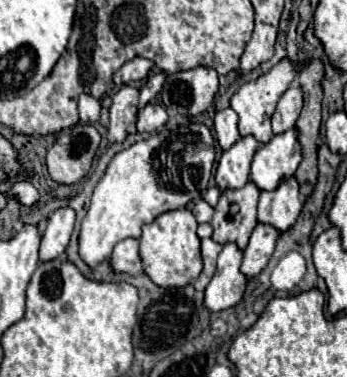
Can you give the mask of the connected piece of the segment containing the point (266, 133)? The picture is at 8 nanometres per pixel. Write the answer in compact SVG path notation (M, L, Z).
M281 60L281 64L275 64L271 70L267 70L263 76L259 76L255 82L243 84L239 92L231 98L231 108L239 116L239 134L241 136L253 136L259 144L267 144L273 138L271 132L271 116L275 112L275 106L281 98L281 94L289 88L297 74L297 66L289 64L289 60Z

